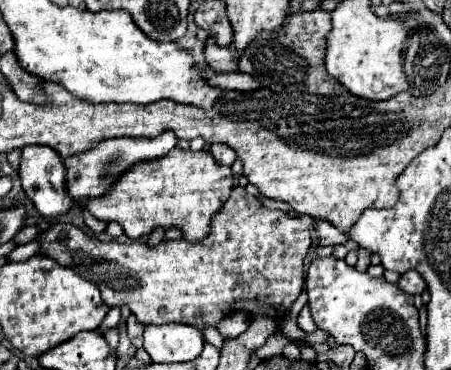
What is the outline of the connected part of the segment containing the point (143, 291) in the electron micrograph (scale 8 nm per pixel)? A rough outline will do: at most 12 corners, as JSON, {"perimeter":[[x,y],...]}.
{"perimeter":[[234,187],[204,241],[98,241],[40,255],[144,325],[282,321],[310,217]]}

